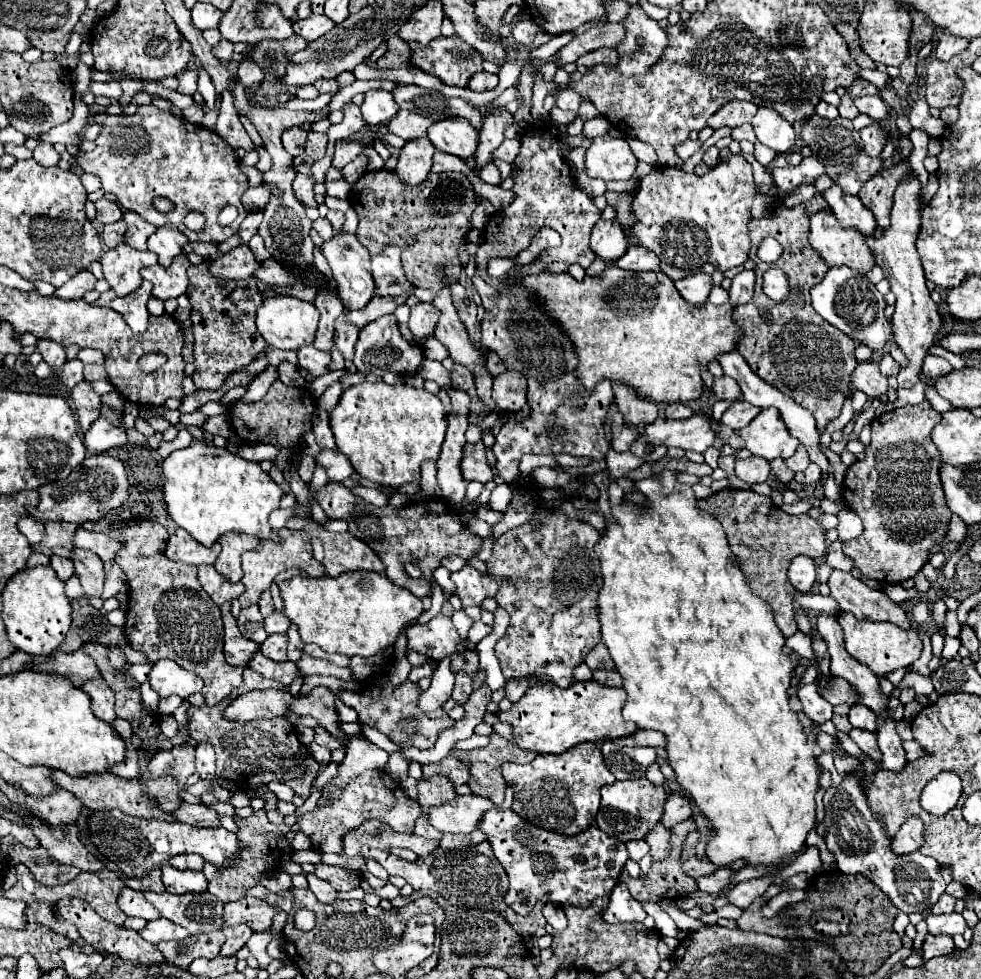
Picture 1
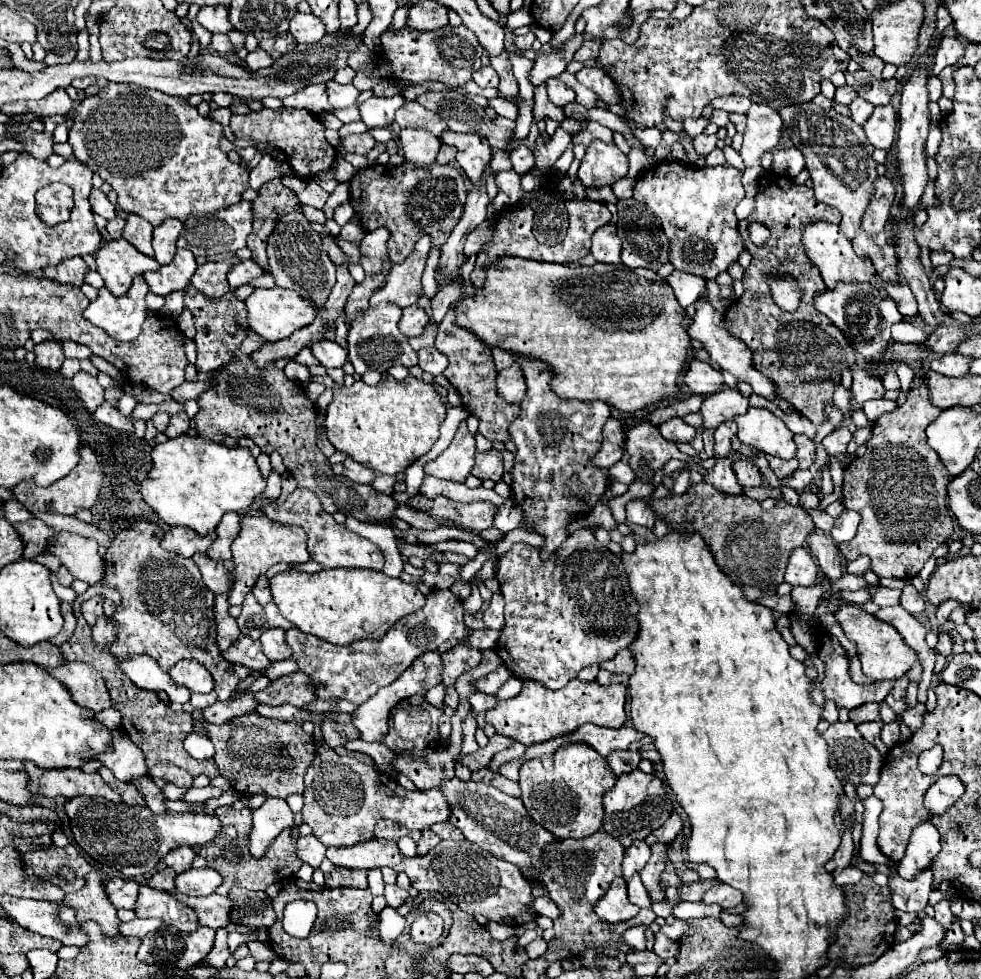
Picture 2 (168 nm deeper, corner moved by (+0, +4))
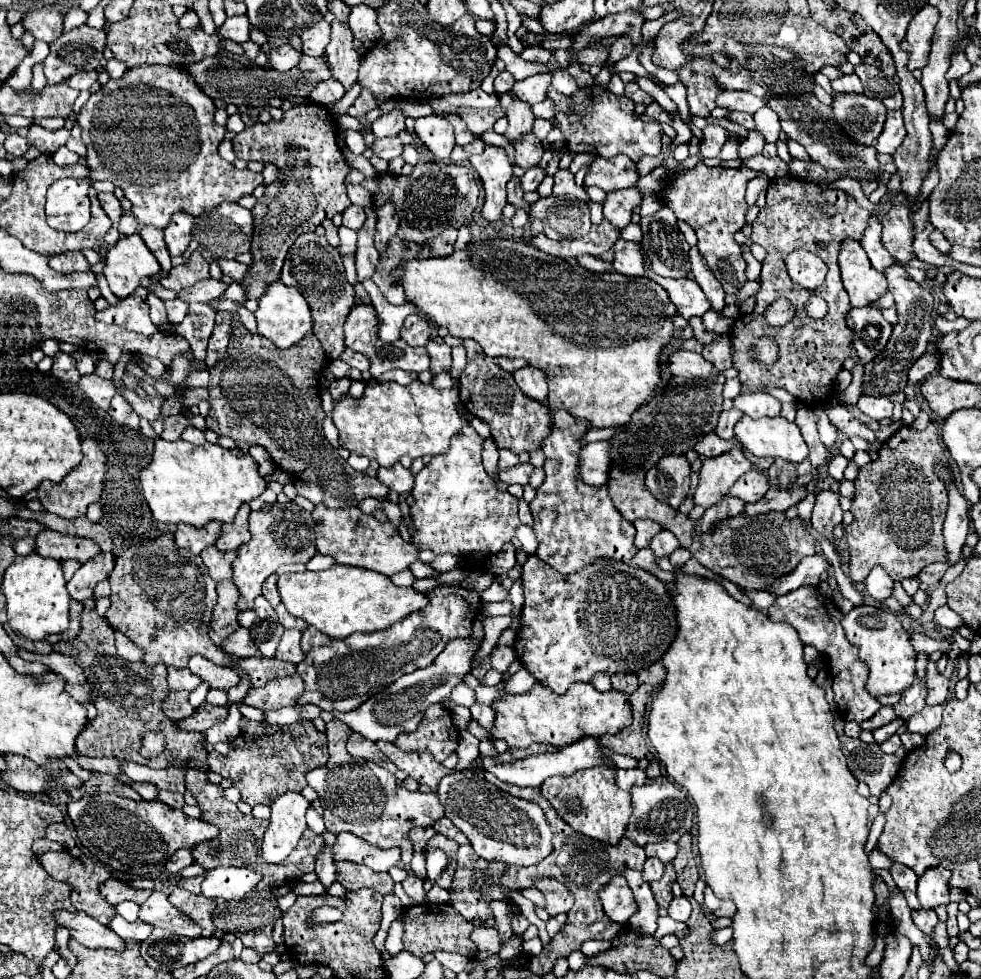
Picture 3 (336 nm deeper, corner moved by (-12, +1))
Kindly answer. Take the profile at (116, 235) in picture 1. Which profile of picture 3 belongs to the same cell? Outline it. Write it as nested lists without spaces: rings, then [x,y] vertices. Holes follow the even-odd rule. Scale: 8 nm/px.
[[[123,214],[119,224],[117,224],[117,230],[123,234],[123,236],[131,236],[131,234],[137,234],[139,232],[139,222],[131,216],[131,214]]]

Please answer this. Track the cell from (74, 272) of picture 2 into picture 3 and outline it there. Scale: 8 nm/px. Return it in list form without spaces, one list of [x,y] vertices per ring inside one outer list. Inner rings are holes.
[[[75,250],[49,256],[49,266],[57,272],[75,272],[75,270],[89,270],[91,268],[89,262],[85,260],[85,256]]]

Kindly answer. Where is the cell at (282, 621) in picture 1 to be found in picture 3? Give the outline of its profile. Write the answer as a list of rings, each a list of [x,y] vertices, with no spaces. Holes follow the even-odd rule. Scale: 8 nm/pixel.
[[[279,604],[275,610],[277,610],[279,620],[281,620],[281,624],[283,624],[285,628],[297,628],[297,630],[301,630],[301,632],[307,628],[307,622],[301,620],[301,618],[297,618],[297,616],[291,616],[283,604]]]

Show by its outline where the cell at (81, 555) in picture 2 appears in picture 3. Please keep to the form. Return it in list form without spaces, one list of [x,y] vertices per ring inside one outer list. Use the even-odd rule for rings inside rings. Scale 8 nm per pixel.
[[[45,530],[45,532],[39,532],[35,536],[35,552],[39,552],[39,556],[49,556],[49,558],[55,558],[59,562],[77,560],[77,562],[85,564],[101,550],[89,538],[63,536],[59,532]]]

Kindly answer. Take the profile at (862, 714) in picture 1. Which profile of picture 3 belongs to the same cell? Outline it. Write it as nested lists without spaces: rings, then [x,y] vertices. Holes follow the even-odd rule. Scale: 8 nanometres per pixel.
[[[881,706],[879,712],[877,712],[873,718],[865,720],[865,724],[859,724],[859,726],[861,726],[861,730],[869,730],[869,732],[873,732],[873,730],[877,730],[877,728],[889,724],[889,722],[895,720],[895,718],[897,718],[897,714],[895,714],[895,710],[893,710],[891,706]]]

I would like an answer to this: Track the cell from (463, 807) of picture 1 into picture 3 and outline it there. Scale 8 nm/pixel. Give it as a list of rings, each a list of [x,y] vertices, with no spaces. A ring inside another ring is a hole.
[[[339,720],[327,722],[329,760],[323,768],[315,768],[307,774],[307,784],[319,792],[319,800],[325,808],[325,826],[329,832],[351,832],[375,848],[401,848],[402,862],[407,866],[413,857],[413,844],[409,830],[415,826],[429,826],[445,816],[435,792],[409,792],[403,782],[389,770],[353,758],[345,744],[351,728]]]

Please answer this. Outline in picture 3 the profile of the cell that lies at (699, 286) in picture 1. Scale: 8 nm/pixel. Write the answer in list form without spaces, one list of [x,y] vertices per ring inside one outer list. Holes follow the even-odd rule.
[[[641,244],[641,254],[643,254],[643,264],[645,264],[645,276],[649,276],[653,282],[657,282],[659,286],[663,286],[671,298],[671,302],[677,306],[677,312],[683,318],[691,318],[691,316],[703,316],[707,310],[711,310],[707,296],[701,292],[699,284],[695,280],[689,278],[661,278],[651,270],[651,264],[647,262],[647,250]]]

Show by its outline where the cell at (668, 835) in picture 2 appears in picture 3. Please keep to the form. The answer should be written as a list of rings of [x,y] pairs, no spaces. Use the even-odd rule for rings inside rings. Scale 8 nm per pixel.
[[[661,842],[661,844],[647,844],[645,846],[647,856],[657,856],[661,862],[671,862],[677,854],[675,842]]]

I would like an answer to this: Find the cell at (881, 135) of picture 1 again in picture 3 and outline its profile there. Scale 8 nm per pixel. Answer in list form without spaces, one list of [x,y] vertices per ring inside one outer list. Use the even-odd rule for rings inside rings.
[[[889,110],[883,132],[881,132],[877,146],[875,146],[877,154],[893,154],[901,146],[903,138],[905,138],[903,114],[901,114],[901,110]]]

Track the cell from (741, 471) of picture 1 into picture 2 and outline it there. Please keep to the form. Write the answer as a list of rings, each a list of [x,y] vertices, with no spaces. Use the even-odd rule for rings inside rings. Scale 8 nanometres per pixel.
[[[737,459],[733,463],[733,471],[737,475],[739,485],[745,485],[745,487],[759,487],[761,485],[761,471],[753,461]]]

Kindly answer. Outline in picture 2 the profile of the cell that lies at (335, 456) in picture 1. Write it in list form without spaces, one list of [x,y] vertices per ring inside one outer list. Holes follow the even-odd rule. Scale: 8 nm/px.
[[[347,457],[343,461],[343,477],[355,481],[355,483],[371,483],[375,473],[371,469],[365,469],[363,465],[359,465],[357,461],[353,461],[351,457]]]

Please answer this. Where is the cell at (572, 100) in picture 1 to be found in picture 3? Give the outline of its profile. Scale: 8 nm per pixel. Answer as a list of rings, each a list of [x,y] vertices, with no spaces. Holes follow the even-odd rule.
[[[555,68],[553,70],[551,86],[557,88],[557,92],[561,92],[565,96],[571,96],[573,92],[577,92],[577,82],[575,82],[575,78],[565,68]]]

